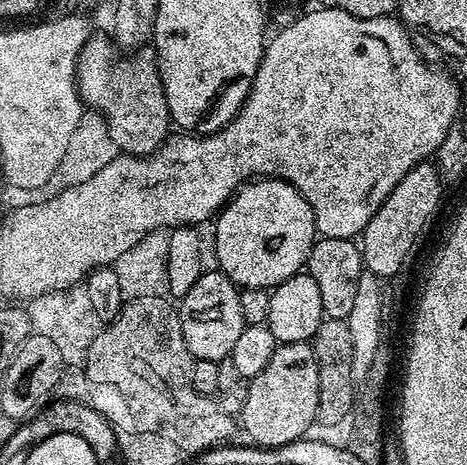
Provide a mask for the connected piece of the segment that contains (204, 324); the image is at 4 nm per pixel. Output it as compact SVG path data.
M220 270L203 271L198 281L182 297L177 305L180 326L184 330L184 342L195 360L217 360L229 357L240 334L247 326L240 311L240 289Z

